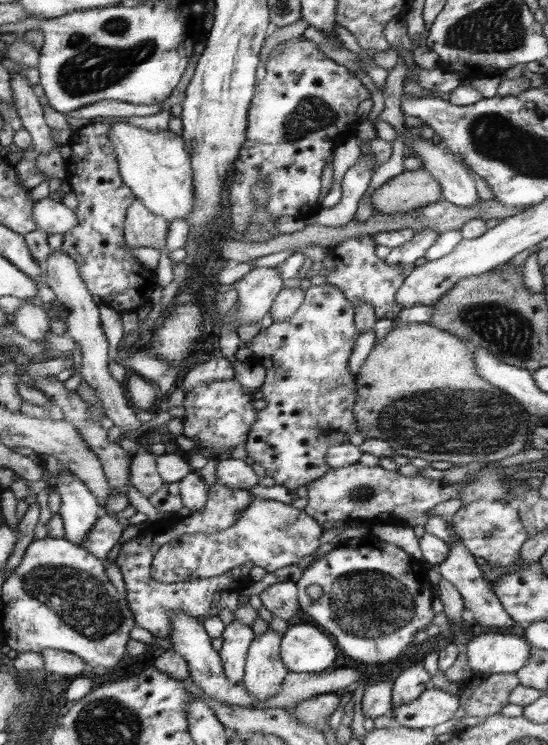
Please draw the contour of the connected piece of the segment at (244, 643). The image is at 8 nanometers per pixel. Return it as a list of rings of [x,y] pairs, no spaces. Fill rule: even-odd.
[[[234,620],[225,627],[221,637],[223,643],[219,655],[223,660],[224,671],[233,684],[240,684],[245,675],[247,650],[256,637],[252,626]]]

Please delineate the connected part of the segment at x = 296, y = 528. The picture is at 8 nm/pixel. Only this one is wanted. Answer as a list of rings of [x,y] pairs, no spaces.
[[[253,498],[249,507],[228,528],[220,532],[206,534],[206,532],[196,532],[196,534],[184,534],[170,542],[164,544],[157,555],[153,557],[153,567],[151,568],[152,578],[160,582],[175,583],[185,580],[194,580],[224,575],[228,570],[243,565],[245,562],[252,562],[255,566],[265,568],[267,572],[274,572],[278,568],[298,565],[302,558],[311,555],[318,550],[320,536],[323,528],[321,523],[314,520],[313,516],[302,509],[295,508],[291,504],[276,502],[276,500],[264,500],[264,498]]]

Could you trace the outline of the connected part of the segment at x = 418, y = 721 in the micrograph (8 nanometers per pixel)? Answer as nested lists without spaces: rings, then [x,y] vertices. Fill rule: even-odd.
[[[435,687],[426,688],[418,698],[393,707],[394,725],[432,729],[453,718],[460,706],[460,696],[455,696]]]

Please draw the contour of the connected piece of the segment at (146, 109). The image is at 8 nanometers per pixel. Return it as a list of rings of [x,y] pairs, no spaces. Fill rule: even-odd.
[[[99,100],[79,108],[77,111],[67,112],[72,118],[94,118],[97,116],[152,116],[160,112],[163,102],[158,104],[128,104],[122,100]]]

